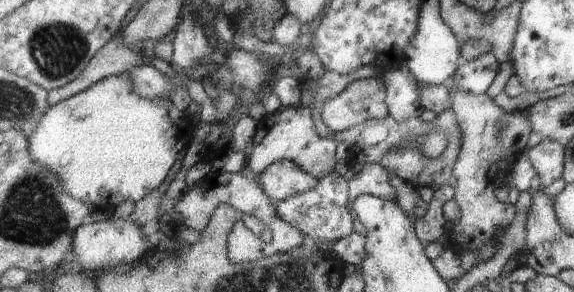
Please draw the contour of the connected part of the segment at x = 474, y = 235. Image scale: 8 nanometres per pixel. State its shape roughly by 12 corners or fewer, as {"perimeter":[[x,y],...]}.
{"perimeter":[[454,91],[462,131],[453,167],[460,219],[447,245],[499,246],[516,208],[496,199],[500,160],[532,125],[488,95]]}

